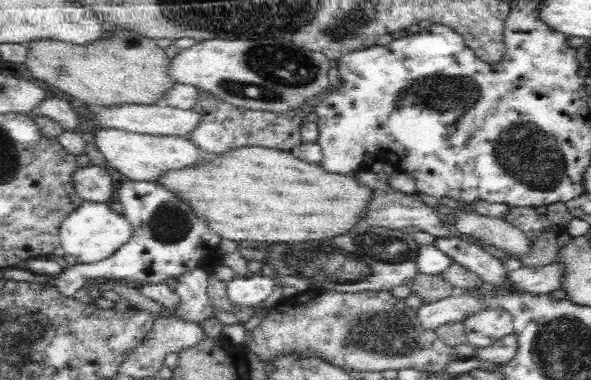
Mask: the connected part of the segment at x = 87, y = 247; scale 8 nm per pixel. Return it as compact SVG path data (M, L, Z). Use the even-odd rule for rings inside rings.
M84 202L76 210L73 210L59 226L59 241L65 254L74 256L74 260L79 263L90 264L100 262L110 258L128 239L131 237L131 223L123 214L113 211L110 204L104 202Z

